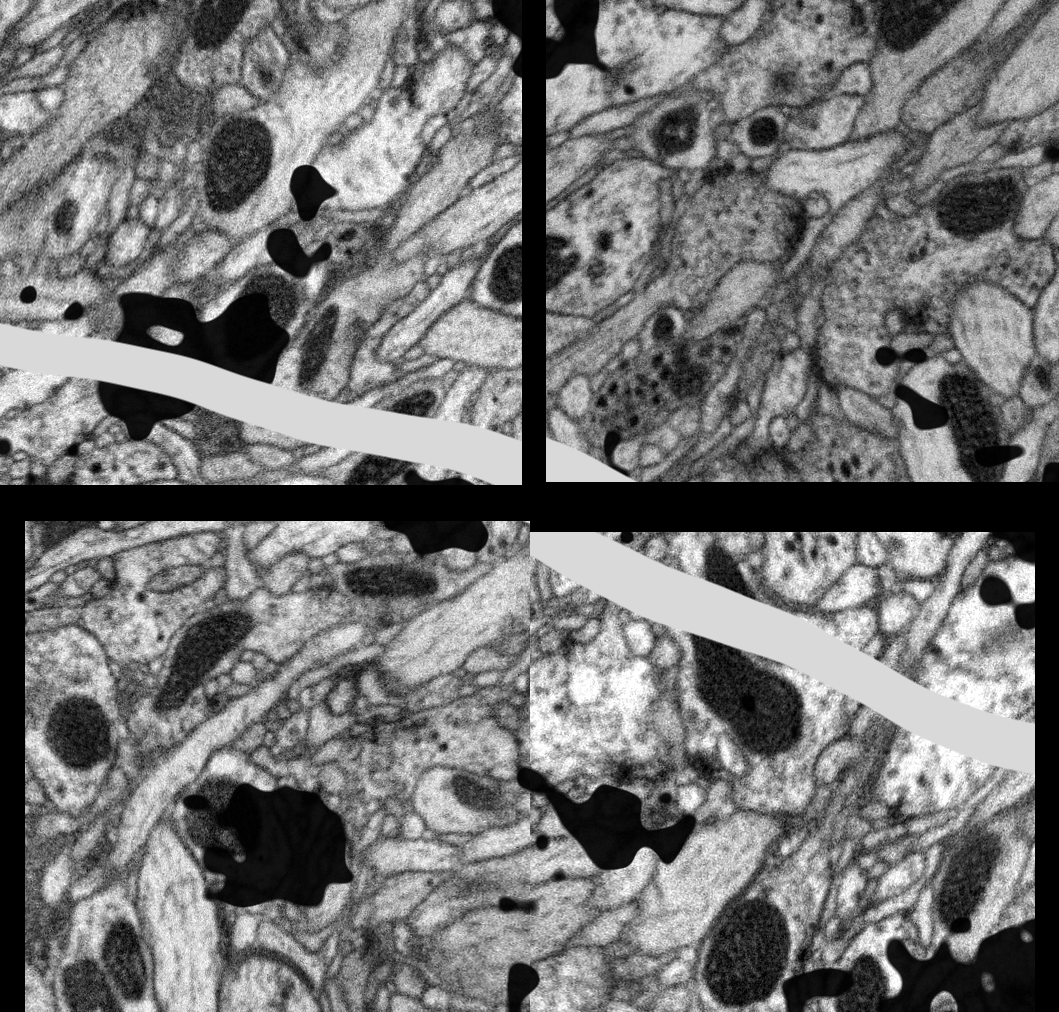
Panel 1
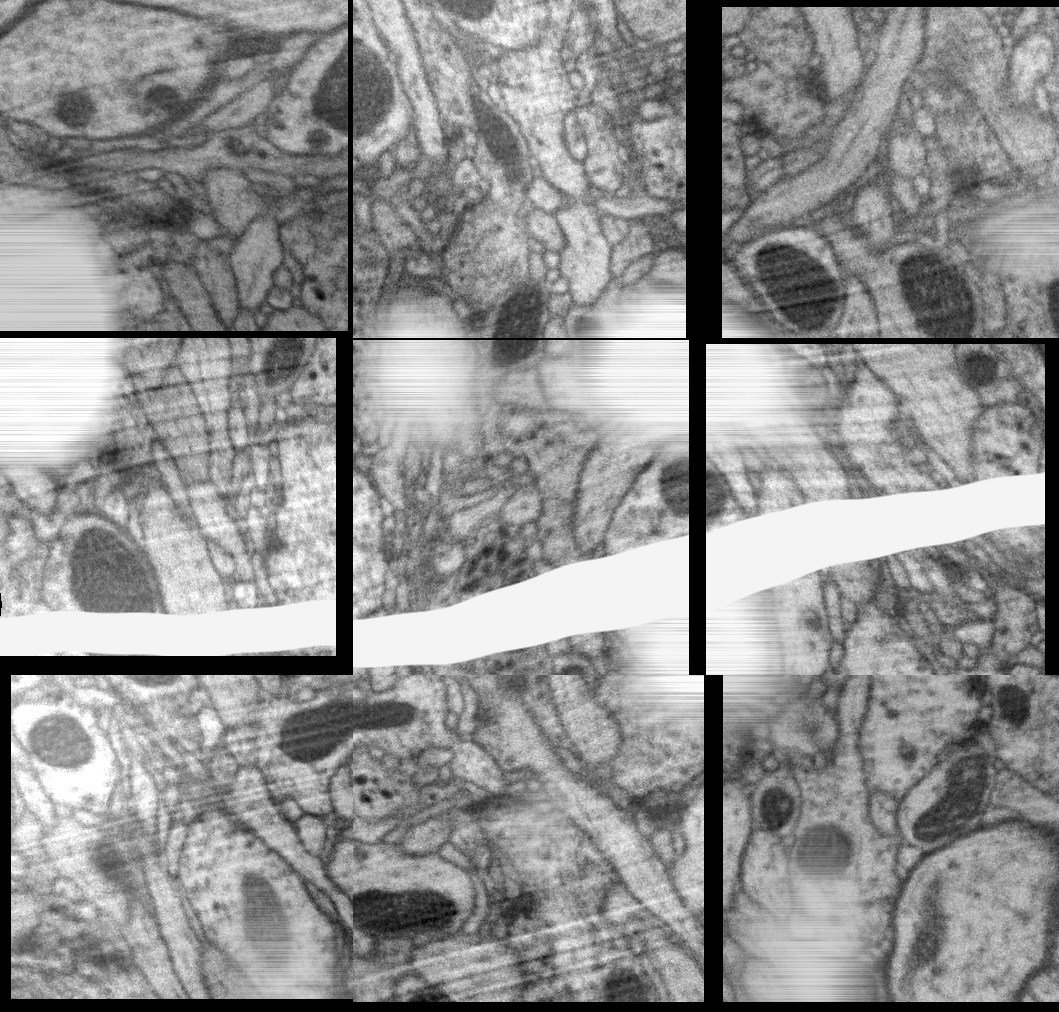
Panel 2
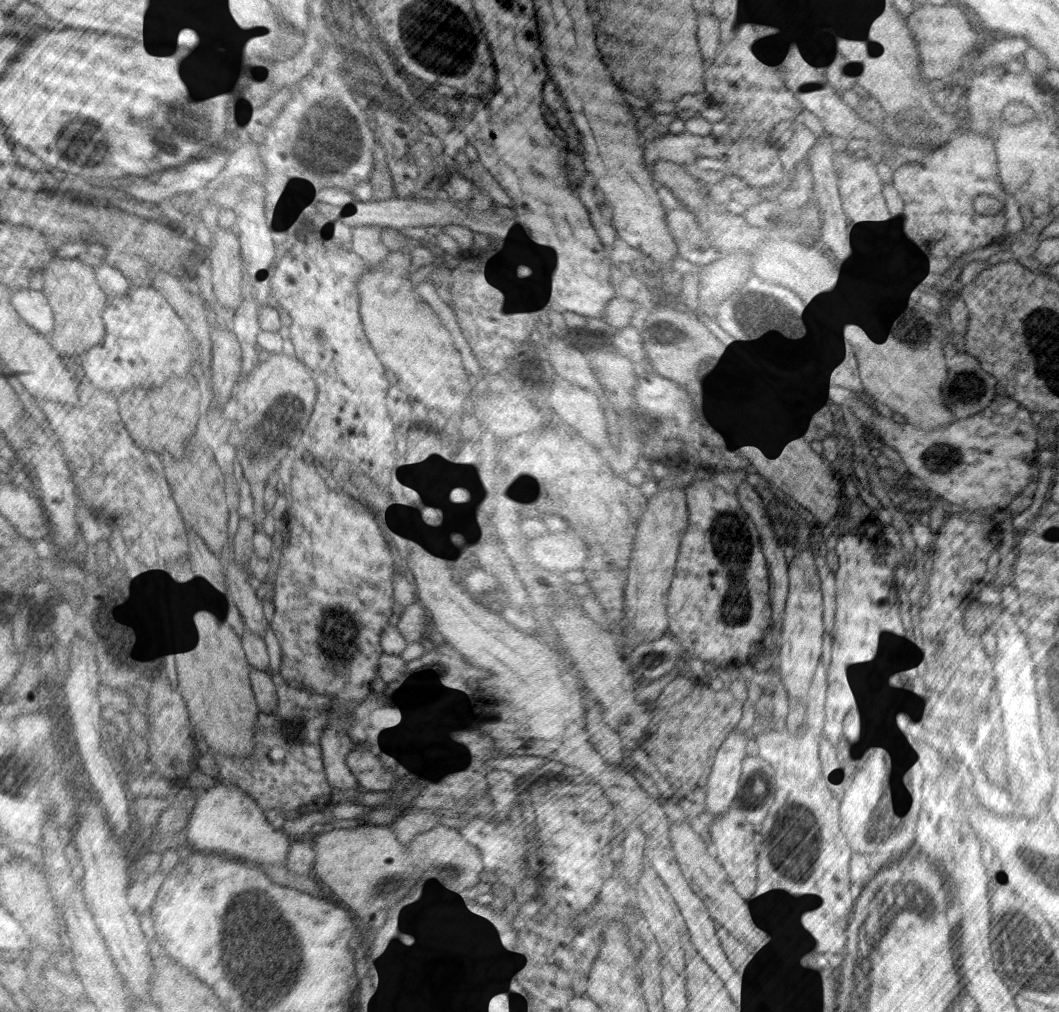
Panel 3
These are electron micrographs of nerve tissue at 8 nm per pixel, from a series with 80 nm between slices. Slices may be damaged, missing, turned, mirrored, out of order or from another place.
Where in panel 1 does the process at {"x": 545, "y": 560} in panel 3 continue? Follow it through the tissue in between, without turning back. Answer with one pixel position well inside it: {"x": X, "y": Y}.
{"x": 575, "y": 396}

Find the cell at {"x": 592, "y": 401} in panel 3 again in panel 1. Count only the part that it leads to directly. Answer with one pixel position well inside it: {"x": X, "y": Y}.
{"x": 429, "y": 474}

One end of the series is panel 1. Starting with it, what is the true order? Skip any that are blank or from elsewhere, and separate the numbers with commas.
1, 2, 3

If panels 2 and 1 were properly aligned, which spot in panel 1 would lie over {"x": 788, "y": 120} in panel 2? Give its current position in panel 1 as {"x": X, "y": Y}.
{"x": 74, "y": 416}

